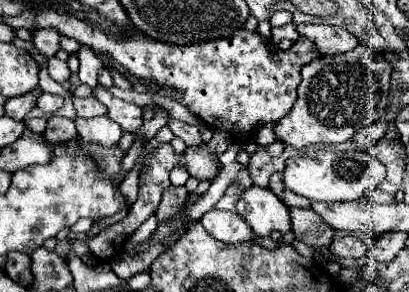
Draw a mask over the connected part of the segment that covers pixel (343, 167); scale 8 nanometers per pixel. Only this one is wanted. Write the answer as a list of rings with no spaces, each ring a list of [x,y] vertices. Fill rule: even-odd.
[[[324,151],[292,155],[284,167],[284,183],[290,191],[310,201],[354,201],[384,181],[386,167],[368,151]]]

